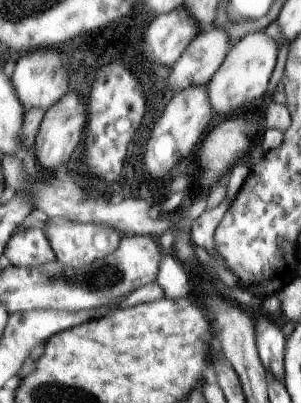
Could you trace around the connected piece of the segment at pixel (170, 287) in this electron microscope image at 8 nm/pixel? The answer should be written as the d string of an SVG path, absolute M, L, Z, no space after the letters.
M172 253L160 256L155 279L166 299L178 301L190 296L191 279L184 273L182 265Z

